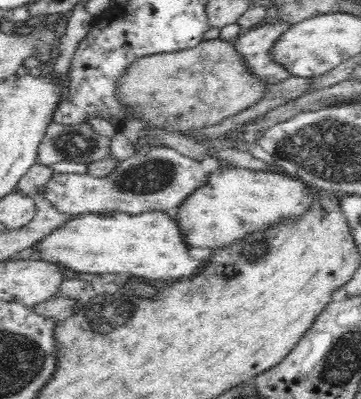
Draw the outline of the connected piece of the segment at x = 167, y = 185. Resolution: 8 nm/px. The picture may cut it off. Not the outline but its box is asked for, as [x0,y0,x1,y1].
[43,146,211,218]

